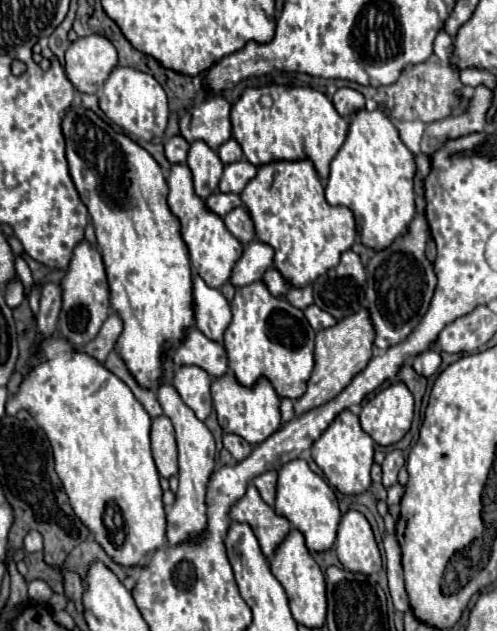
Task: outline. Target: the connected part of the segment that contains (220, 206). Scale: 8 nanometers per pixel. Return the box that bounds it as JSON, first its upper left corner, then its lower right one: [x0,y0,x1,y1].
[205,192,241,218]

